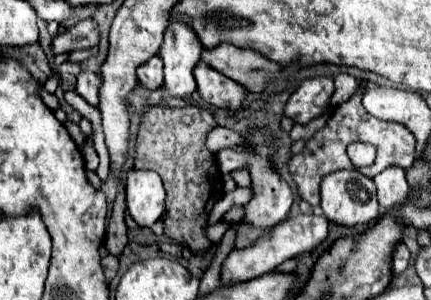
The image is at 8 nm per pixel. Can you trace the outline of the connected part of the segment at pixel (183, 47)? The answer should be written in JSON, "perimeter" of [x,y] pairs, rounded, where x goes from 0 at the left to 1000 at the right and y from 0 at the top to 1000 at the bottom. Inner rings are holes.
{"perimeter":[[[394,77],[385,110],[381,110],[381,143],[371,157],[371,197],[381,203],[381,297],[390,303],[394,323],[436,323],[455,303],[455,270],[450,270],[450,223],[464,203],[469,177],[469,143],[459,143],[459,123],[432,77]]]}

